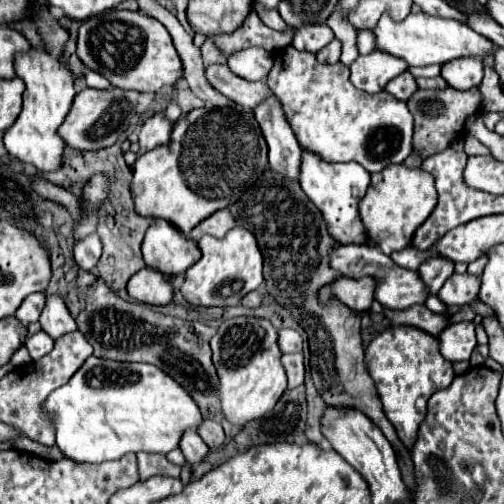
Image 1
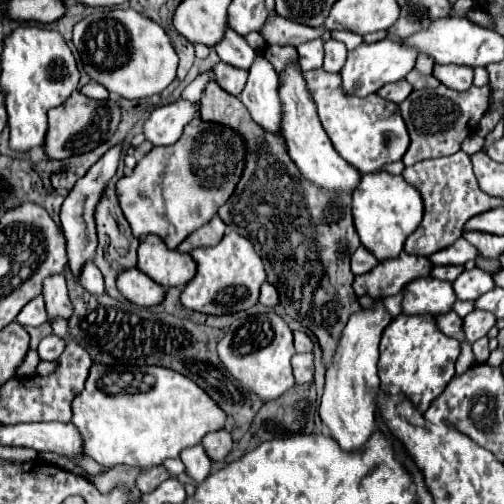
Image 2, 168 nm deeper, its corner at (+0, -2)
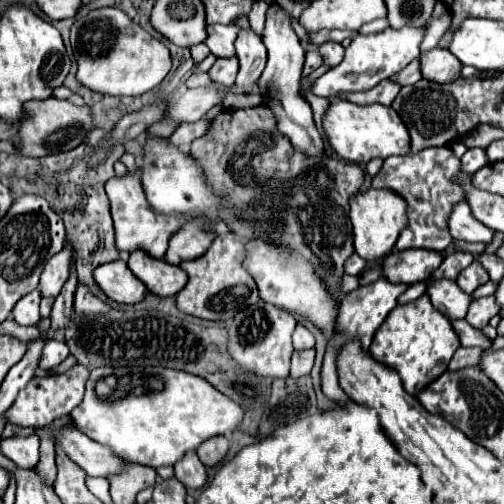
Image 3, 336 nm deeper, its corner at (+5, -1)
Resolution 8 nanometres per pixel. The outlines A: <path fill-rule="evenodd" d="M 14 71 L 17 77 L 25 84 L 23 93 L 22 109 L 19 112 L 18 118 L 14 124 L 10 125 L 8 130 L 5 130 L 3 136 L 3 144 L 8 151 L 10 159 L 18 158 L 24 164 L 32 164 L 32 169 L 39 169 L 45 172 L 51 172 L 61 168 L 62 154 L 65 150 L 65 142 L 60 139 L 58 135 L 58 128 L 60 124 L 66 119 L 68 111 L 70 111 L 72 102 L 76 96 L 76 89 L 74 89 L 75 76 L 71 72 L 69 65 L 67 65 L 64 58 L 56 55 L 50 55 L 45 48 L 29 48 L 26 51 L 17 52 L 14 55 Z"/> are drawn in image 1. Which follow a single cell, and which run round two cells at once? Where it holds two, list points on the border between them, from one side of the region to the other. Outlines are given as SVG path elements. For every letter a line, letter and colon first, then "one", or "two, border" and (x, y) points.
A: one

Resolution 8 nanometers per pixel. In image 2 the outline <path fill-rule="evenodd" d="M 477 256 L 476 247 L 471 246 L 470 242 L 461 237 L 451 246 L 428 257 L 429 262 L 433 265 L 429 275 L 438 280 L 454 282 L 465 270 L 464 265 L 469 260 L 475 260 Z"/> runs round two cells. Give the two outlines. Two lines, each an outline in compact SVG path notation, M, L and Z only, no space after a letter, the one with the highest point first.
M461 237L451 246L447 246L439 252L431 254L428 260L433 266L464 266L469 260L475 260L477 256L478 251L476 251L476 247L471 246L470 242L467 242L467 240Z
M461 265L433 266L429 275L438 278L438 280L454 282L463 270L465 270L464 266Z

